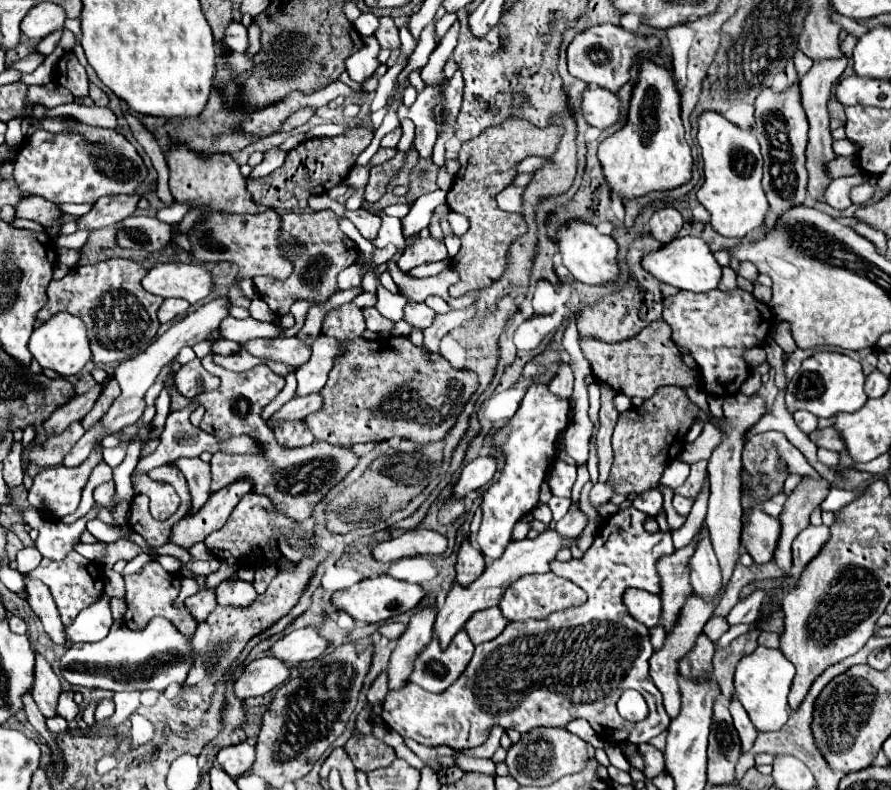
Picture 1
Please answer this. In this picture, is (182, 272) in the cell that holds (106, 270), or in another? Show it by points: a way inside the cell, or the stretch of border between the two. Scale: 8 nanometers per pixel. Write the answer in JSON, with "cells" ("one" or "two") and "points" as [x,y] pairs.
{"cells":"two","points":[[148,269],[147,275],[142,280],[143,289],[164,299]]}

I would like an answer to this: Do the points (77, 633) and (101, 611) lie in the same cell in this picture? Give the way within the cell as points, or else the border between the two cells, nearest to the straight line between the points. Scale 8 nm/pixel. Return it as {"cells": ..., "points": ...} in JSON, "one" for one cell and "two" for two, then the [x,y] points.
{"cells":"one","points":[[89,623]]}

